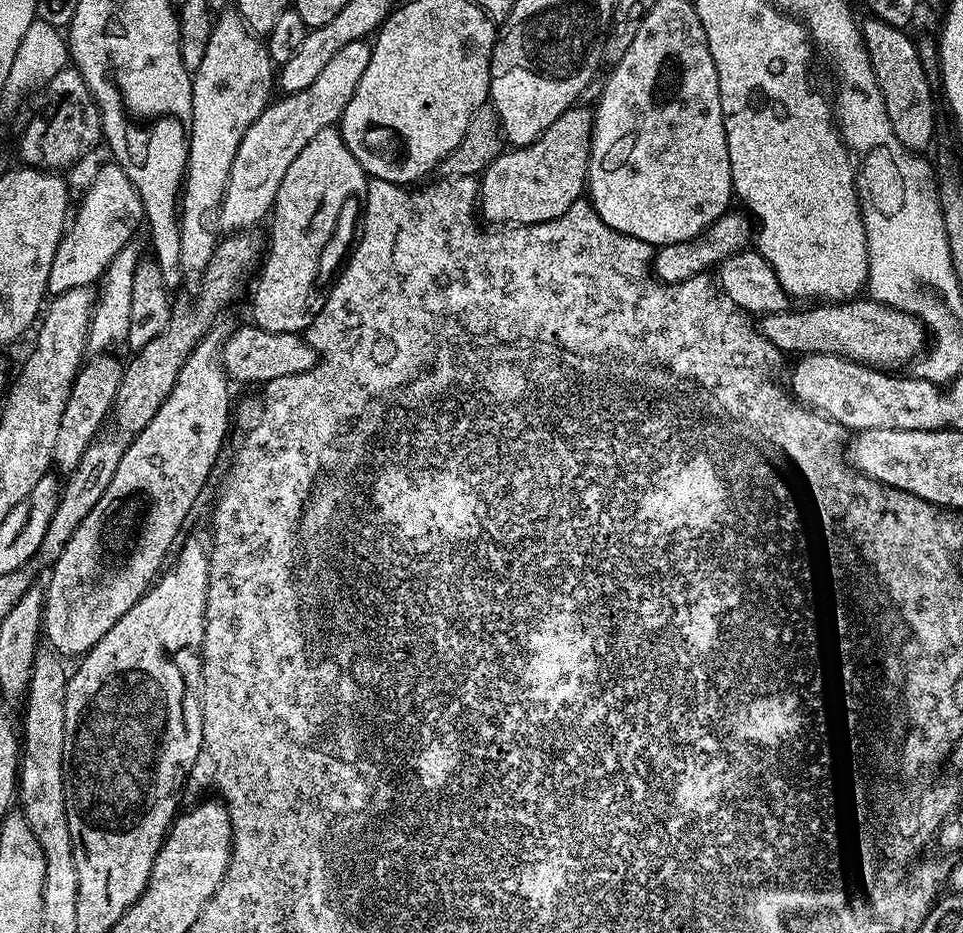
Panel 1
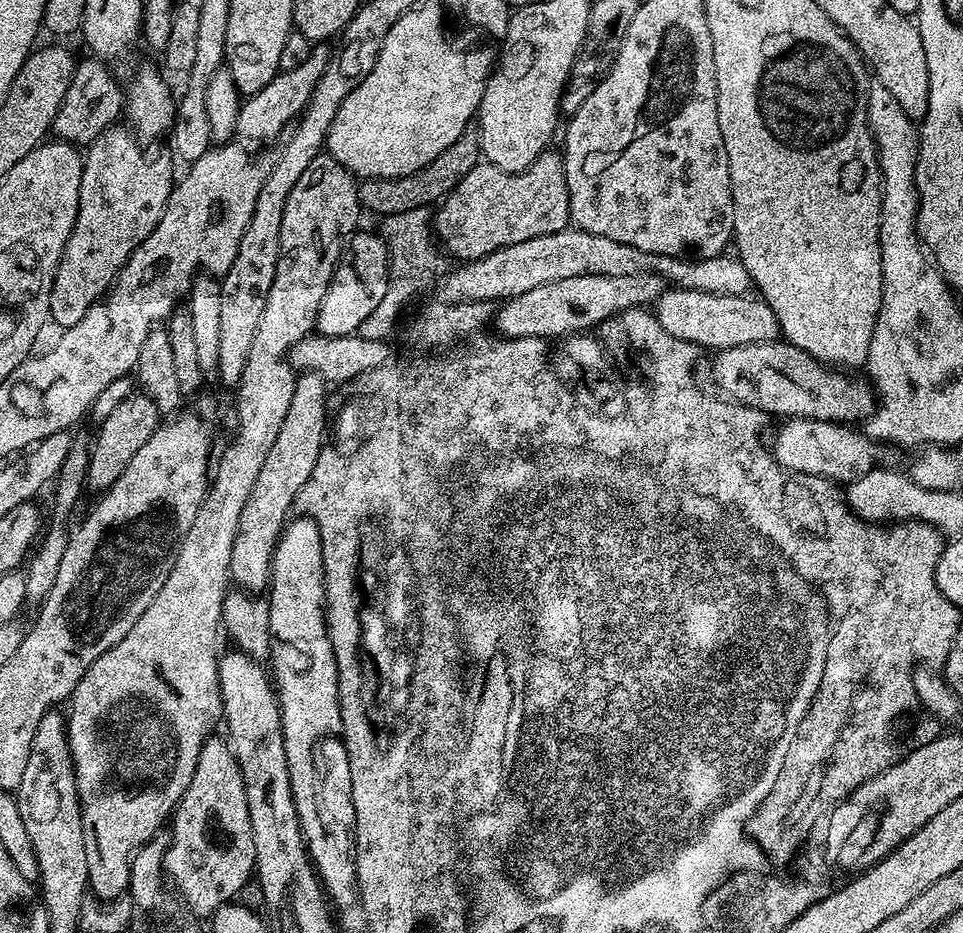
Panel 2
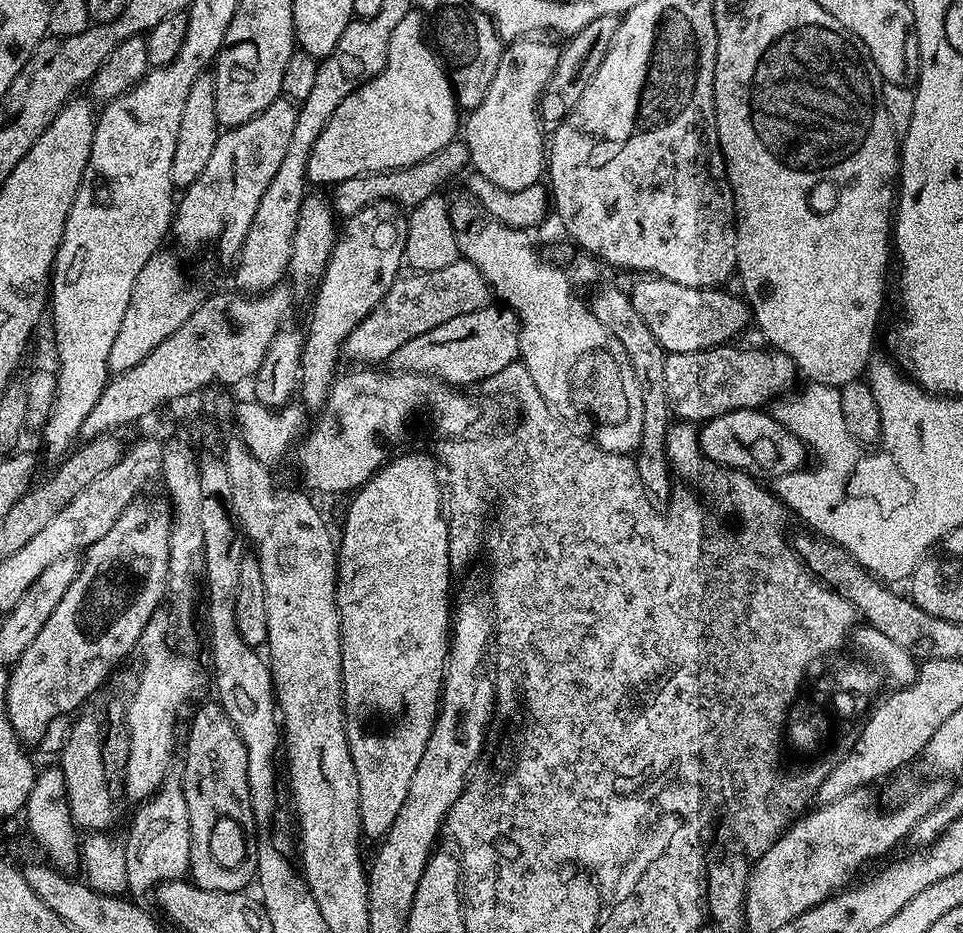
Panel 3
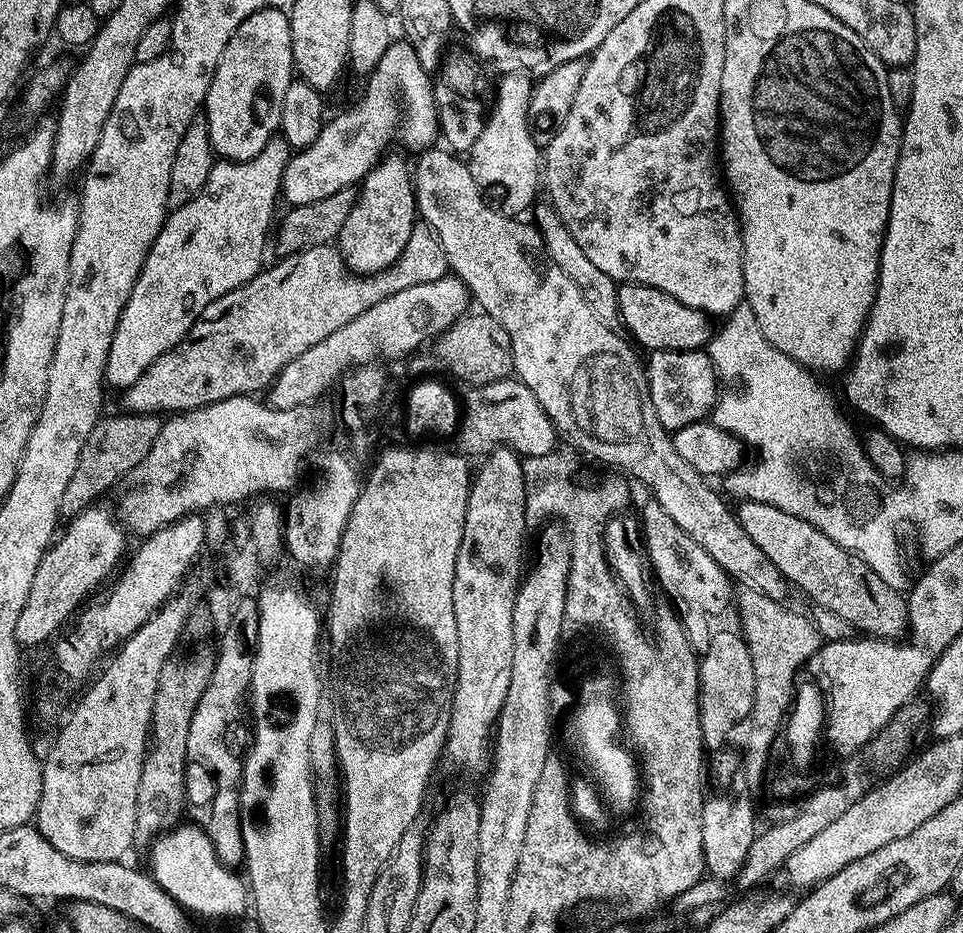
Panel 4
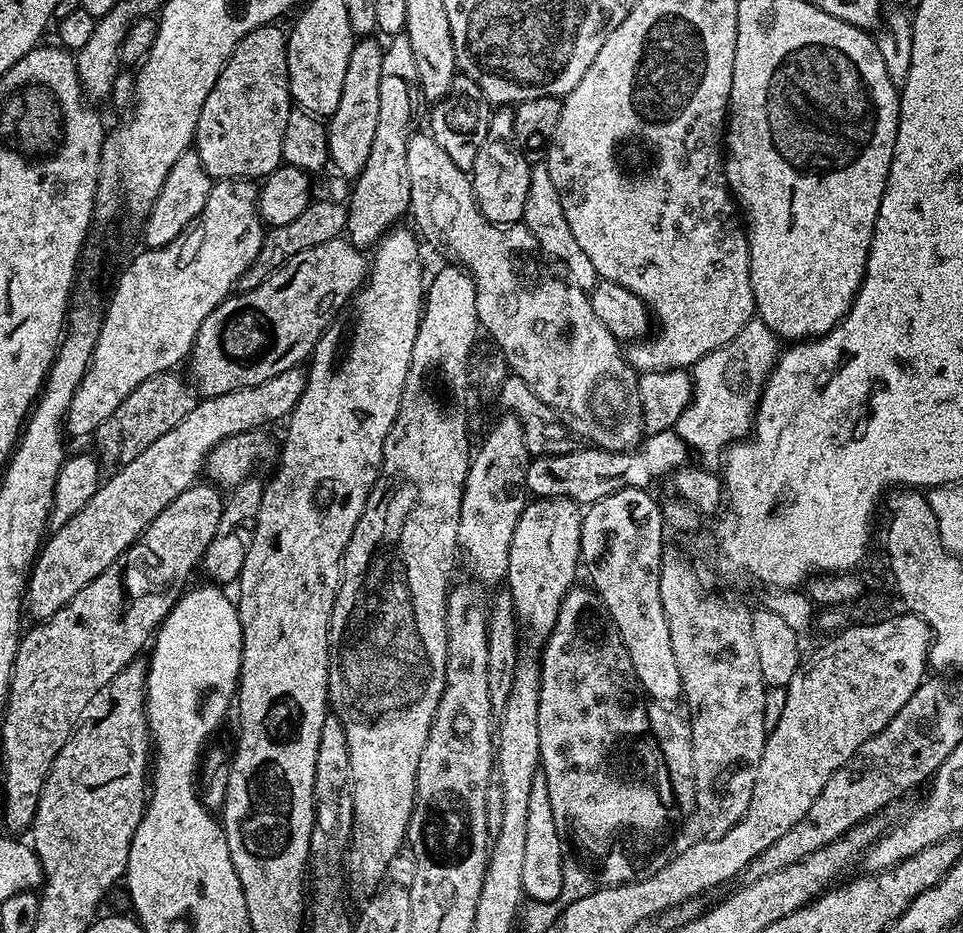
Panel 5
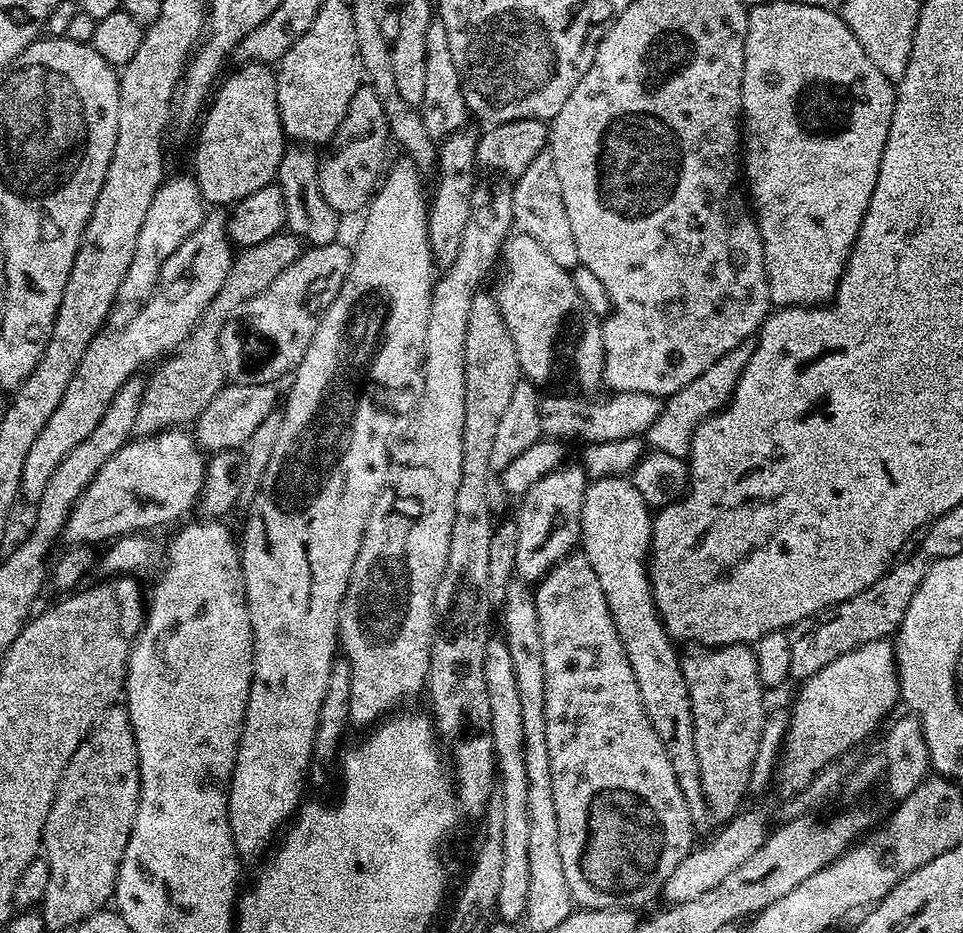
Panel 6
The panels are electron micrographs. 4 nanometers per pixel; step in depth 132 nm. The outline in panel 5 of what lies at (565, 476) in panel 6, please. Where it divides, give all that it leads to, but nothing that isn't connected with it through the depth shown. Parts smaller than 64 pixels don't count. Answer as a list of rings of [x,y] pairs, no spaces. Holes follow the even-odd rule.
[[[567,496],[551,498],[532,498],[525,503],[522,514],[518,518],[518,526],[514,526],[514,538],[510,542],[506,571],[506,587],[512,591],[512,600],[521,615],[529,620],[531,626],[541,634],[551,632],[558,616],[560,601],[568,593],[568,589],[577,583],[576,564],[581,563],[580,535],[584,512],[581,505],[568,499]]]

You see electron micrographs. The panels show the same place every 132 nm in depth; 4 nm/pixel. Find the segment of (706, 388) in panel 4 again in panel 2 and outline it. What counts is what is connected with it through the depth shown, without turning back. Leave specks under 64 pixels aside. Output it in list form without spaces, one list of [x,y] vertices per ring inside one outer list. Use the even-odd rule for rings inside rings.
[[[783,339],[770,342],[754,342],[746,346],[734,346],[717,351],[712,360],[712,380],[725,392],[729,401],[744,404],[758,411],[791,418],[801,416],[811,420],[835,420],[837,422],[852,422],[848,420],[867,421],[878,407],[878,397],[869,381],[861,378],[855,380],[855,375],[844,370],[833,370],[827,364],[821,364],[810,354],[798,350],[798,346],[785,342]]]

